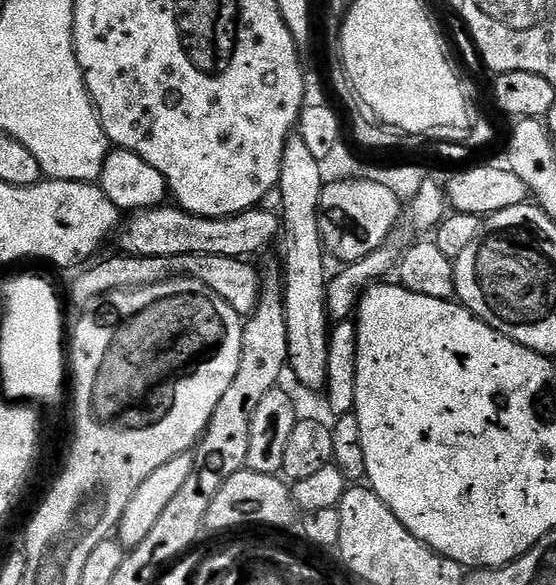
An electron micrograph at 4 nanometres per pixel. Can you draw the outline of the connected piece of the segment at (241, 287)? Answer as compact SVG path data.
M183 254L167 258L166 256L146 256L145 258L134 258L131 256L119 256L112 258L109 262L97 261L97 266L89 265L85 274L76 278L72 286L72 294L80 301L87 304L96 301L103 294L109 294L115 290L137 290L139 286L153 286L159 282L167 282L177 278L197 278L206 288L210 288L234 312L247 316L254 312L256 305L260 303L260 291L262 289L261 271L256 271L251 261L242 258L231 258L230 256L214 256L213 254Z

